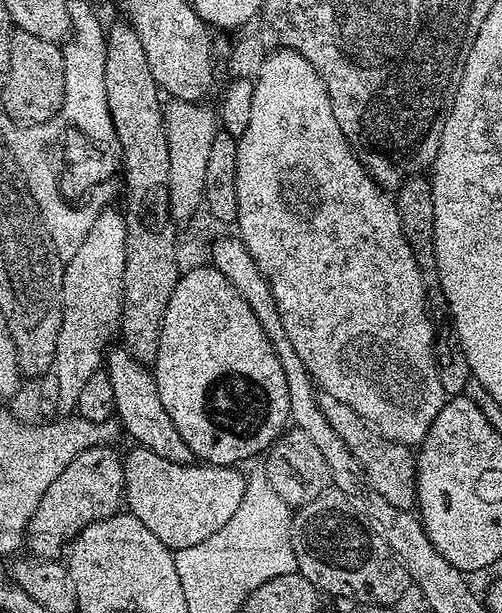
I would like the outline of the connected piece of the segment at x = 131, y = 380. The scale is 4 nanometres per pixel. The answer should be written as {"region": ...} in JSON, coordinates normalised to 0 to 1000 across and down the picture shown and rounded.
{"region":[[[233,563],[223,573],[225,568],[215,574],[205,599],[221,615],[221,631],[229,635],[229,677],[247,708],[251,703],[271,728],[301,732],[325,746],[325,752],[341,752],[349,759],[378,755],[380,737],[373,719],[357,713],[357,700],[349,700],[341,674],[333,674],[333,667],[325,667],[325,654],[317,654],[317,635],[303,604],[291,594],[269,589],[269,582],[261,582],[247,564]]]}

